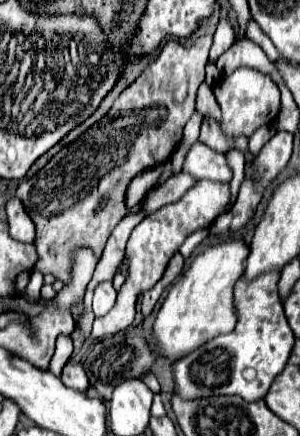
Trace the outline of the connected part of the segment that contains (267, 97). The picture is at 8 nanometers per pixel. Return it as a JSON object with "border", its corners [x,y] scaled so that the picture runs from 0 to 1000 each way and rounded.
{"border":[[[797,151],[783,165],[770,165],[763,174],[743,174],[717,197],[710,197],[710,216],[717,229],[737,248],[737,298],[750,303],[750,312],[763,317],[790,317],[790,312],[837,312],[857,294],[903,284],[923,261],[930,261],[930,197],[910,188],[910,179],[897,170],[877,170],[850,156],[823,156],[823,151]]]}

